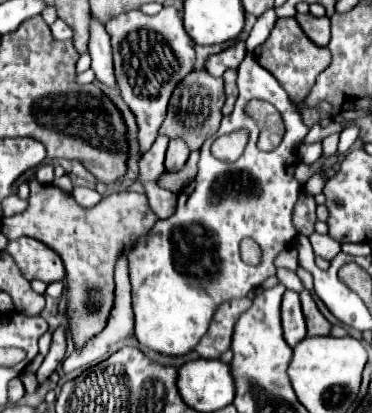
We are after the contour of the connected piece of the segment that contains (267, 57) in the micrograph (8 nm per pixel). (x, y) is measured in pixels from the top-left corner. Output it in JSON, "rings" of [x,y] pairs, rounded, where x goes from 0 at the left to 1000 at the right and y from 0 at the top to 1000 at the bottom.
{"rings":[[[753,44],[726,82],[726,92],[699,111],[688,145],[699,160],[710,160],[774,223],[780,242],[790,252],[806,252],[839,218],[855,179],[887,155],[887,121],[844,111],[844,102],[828,97],[828,87],[806,73],[801,53],[790,44]]]}

